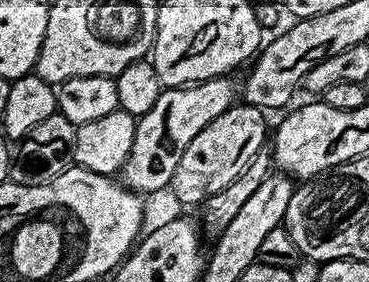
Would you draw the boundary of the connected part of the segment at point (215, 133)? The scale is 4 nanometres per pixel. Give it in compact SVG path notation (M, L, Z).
M233 105L221 117L209 121L193 141L189 141L189 149L181 153L181 162L177 165L177 173L173 173L170 194L173 193L183 203L202 204L213 193L221 193L238 175L253 161L257 152L264 150L269 139L267 119L258 107Z

